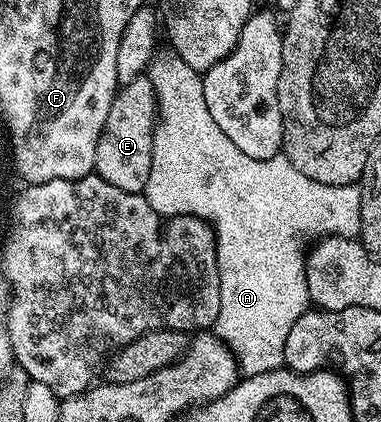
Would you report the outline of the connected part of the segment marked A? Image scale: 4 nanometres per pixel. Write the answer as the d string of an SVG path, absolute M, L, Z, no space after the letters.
M168 56L168 58L156 57L145 73L153 84L155 100L159 105L159 112L155 119L155 135L153 136L153 160L149 168L149 180L145 191L147 202L156 210L160 219L202 218L215 231L215 260L219 269L221 308L213 327L214 333L232 351L238 362L238 369L244 375L252 376L261 372L280 369L283 366L285 336L289 336L289 328L293 328L293 324L297 324L299 317L309 309L305 254L304 251L299 251L299 241L302 238L318 240L328 236L358 239L359 229L361 228L359 187L355 184L330 186L329 184L321 184L317 180L309 180L309 176L305 176L301 172L297 172L297 168L293 168L293 164L286 156L270 158L264 162L258 162L249 156L245 156L245 152L241 152L241 148L237 148L237 144L233 144L233 140L229 140L229 136L225 136L225 132L221 132L221 128L217 128L217 120L213 120L213 116L209 116L209 108L205 105L205 92L203 91L203 80L200 71L189 68L180 58L174 56Z

